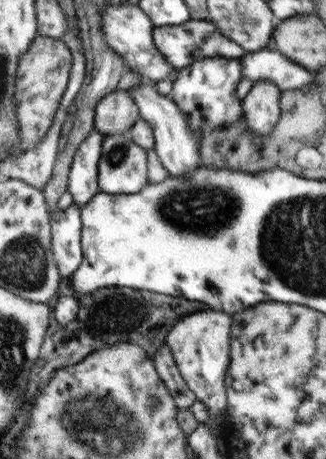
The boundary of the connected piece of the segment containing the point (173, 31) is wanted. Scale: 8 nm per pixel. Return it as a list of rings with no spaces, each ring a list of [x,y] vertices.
[[[190,19],[181,25],[154,27],[152,41],[154,41],[154,46],[157,47],[157,50],[164,55],[166,61],[176,70],[188,67],[200,58],[214,56],[240,58],[246,53],[242,46],[237,45],[220,33],[220,30],[214,26],[210,19]]]

